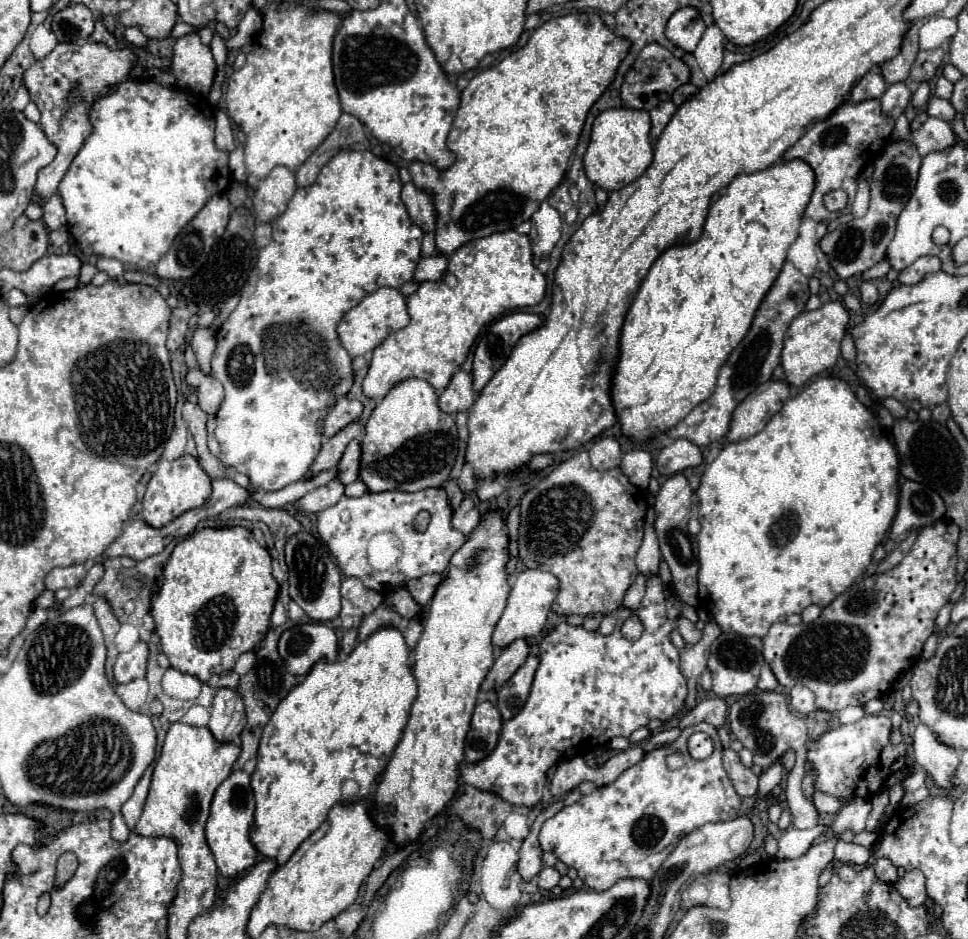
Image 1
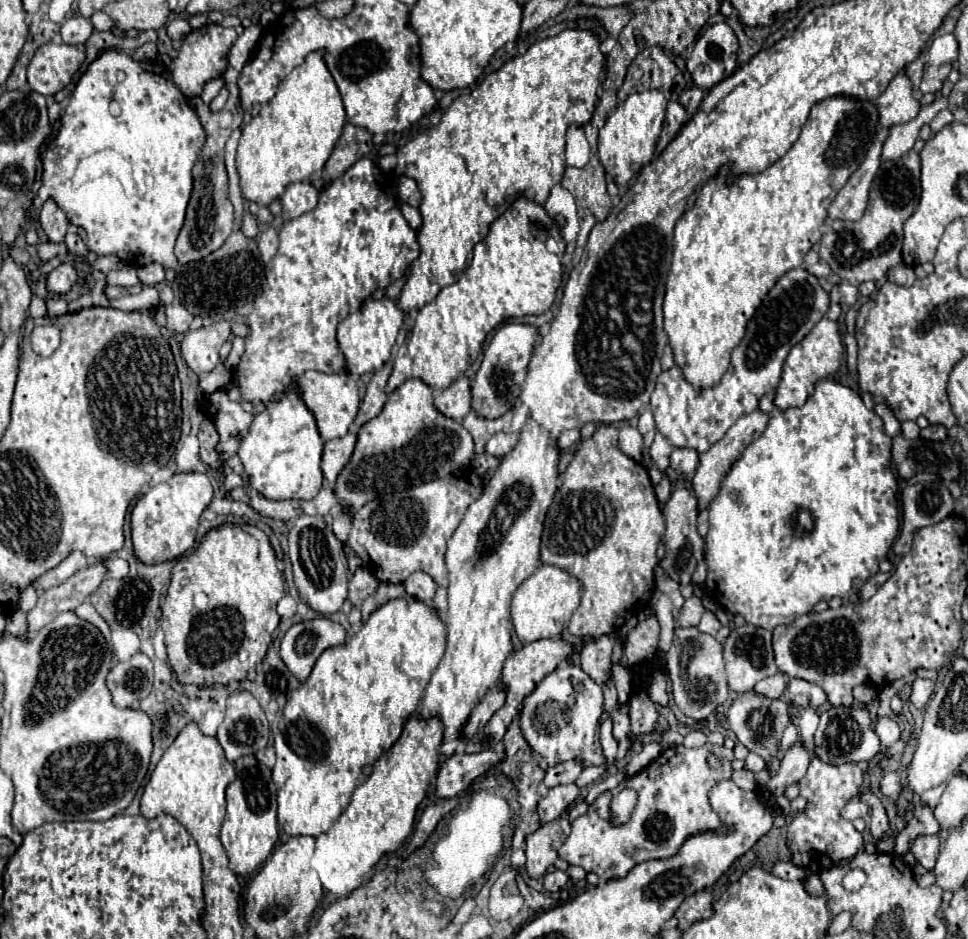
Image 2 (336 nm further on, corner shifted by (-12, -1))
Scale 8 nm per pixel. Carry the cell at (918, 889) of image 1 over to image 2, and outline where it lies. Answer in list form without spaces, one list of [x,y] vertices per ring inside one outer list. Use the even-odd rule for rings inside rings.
[[[923,835],[917,837],[911,845],[911,851],[915,855],[915,859],[927,869],[931,871],[935,861],[937,861],[937,853],[939,853],[939,837],[937,835]]]

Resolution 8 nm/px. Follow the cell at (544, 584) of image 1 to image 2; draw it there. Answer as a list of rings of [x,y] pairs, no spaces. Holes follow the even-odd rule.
[[[541,565],[529,579],[525,579],[511,601],[511,621],[521,643],[533,643],[561,635],[567,621],[579,607],[581,585],[565,569],[553,565]]]

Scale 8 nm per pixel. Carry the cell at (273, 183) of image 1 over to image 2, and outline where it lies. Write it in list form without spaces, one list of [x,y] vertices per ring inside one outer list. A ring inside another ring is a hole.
[[[311,181],[291,183],[285,189],[285,195],[281,197],[283,221],[291,221],[295,217],[301,217],[307,211],[313,211],[317,207],[317,197],[319,197],[319,191],[313,187]]]

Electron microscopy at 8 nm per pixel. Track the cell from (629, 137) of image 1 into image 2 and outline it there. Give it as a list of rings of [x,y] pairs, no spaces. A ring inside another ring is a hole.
[[[643,91],[631,95],[627,101],[619,103],[611,117],[605,121],[605,127],[599,131],[599,159],[605,167],[605,173],[617,185],[629,185],[637,177],[637,173],[653,159],[655,143],[661,133],[663,117],[665,117],[667,99],[655,91]]]

